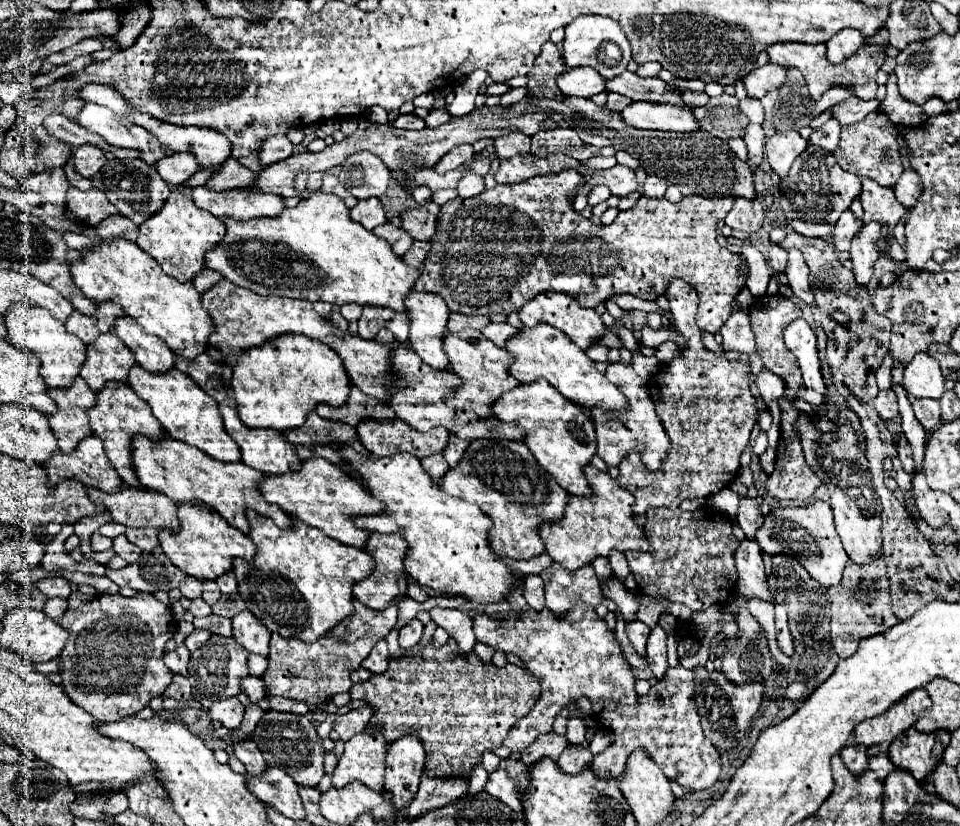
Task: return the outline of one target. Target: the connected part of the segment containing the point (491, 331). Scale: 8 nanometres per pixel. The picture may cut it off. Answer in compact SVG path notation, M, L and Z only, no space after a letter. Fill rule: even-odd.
M488 324L484 330L482 330L482 334L488 338L488 340L492 340L496 346L504 346L504 342L510 338L510 336L514 336L518 330L516 328L512 328L510 324Z

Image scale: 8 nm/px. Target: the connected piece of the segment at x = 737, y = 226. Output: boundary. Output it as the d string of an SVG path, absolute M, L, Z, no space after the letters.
M736 198L732 210L724 218L724 222L734 230L744 230L748 234L760 230L764 222L764 206L758 200L748 198Z

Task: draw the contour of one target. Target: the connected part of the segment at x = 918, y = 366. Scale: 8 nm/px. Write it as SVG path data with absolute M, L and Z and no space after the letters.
M916 354L904 368L904 388L916 398L940 398L944 394L944 376L930 354Z

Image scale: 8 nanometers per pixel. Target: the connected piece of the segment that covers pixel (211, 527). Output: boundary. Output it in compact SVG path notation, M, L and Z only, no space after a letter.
M204 502L180 504L178 520L180 530L160 530L158 540L172 564L188 576L194 576L198 580L216 580L220 574L230 572L232 558L240 556L250 560L256 554L256 546L252 544L252 540L238 528L230 526L222 516L216 514L216 510L212 510Z

